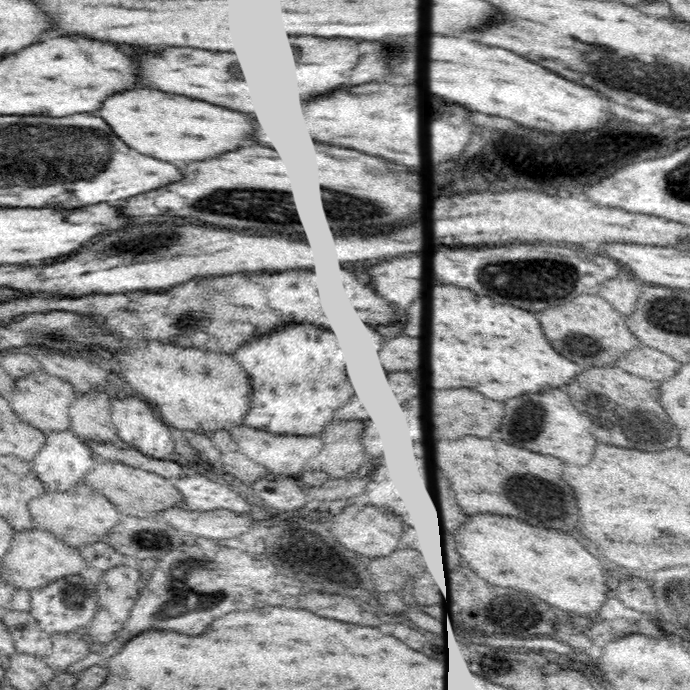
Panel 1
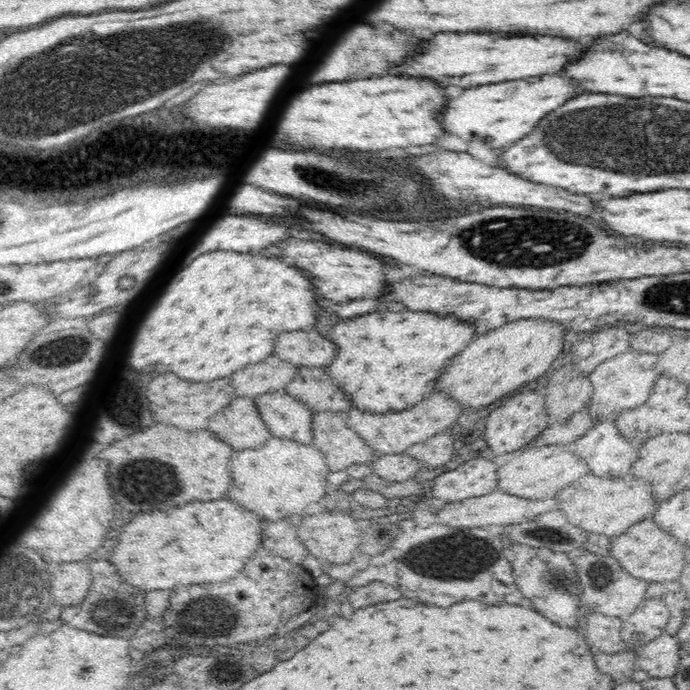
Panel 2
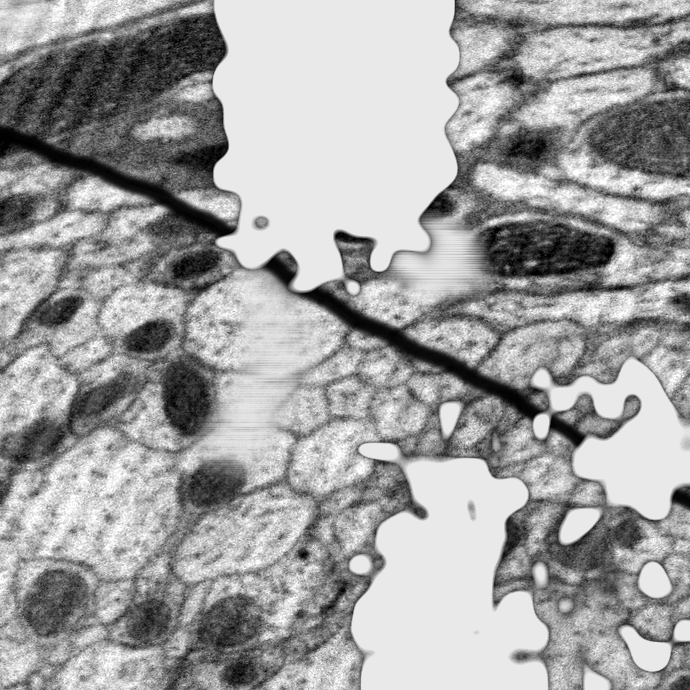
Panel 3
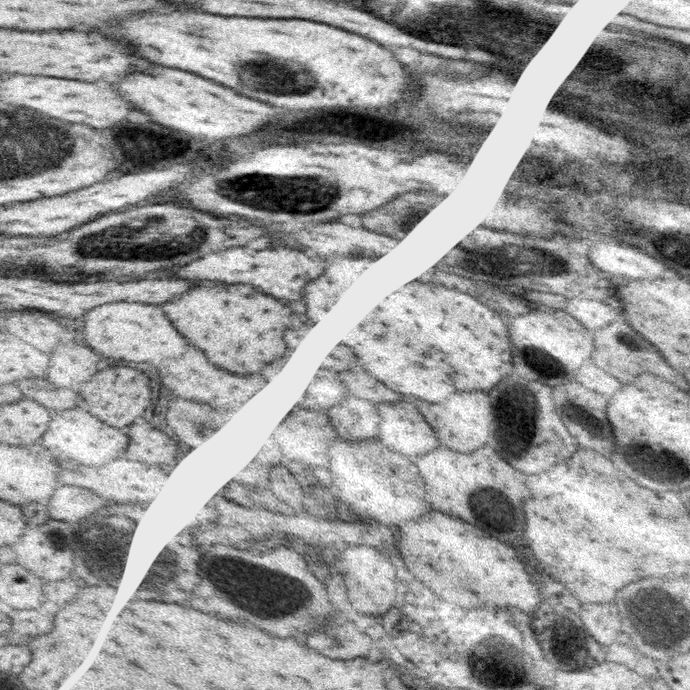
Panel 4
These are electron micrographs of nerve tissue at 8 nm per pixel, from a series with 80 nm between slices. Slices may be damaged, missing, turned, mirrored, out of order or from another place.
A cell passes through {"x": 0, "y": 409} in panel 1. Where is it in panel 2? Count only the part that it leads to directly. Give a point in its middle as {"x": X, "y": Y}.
{"x": 668, "y": 409}

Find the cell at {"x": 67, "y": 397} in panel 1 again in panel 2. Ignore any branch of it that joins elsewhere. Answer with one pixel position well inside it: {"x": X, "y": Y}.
{"x": 624, "y": 383}

